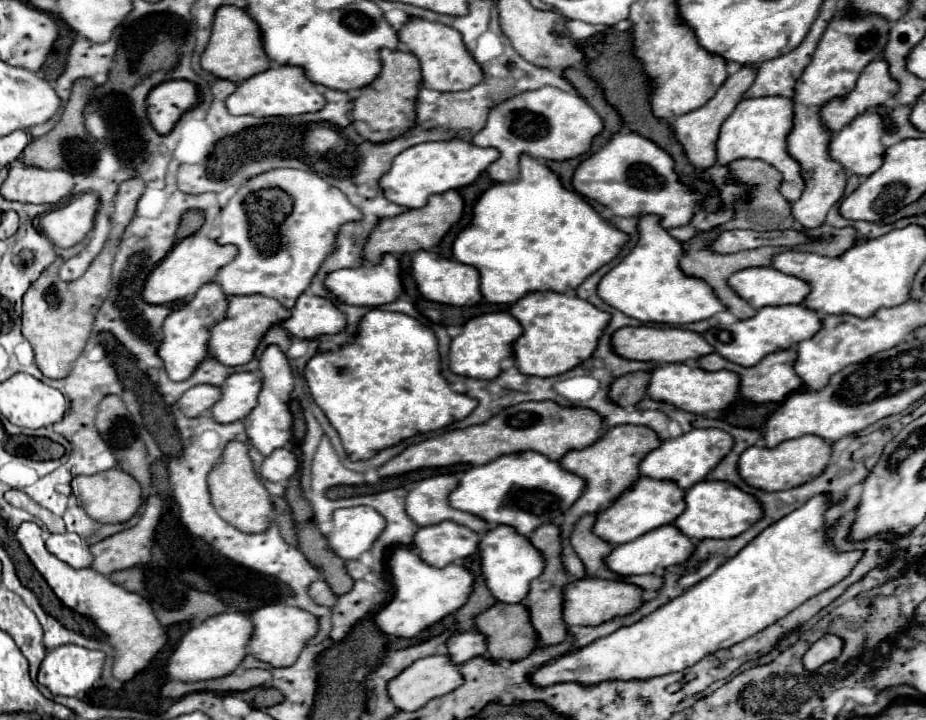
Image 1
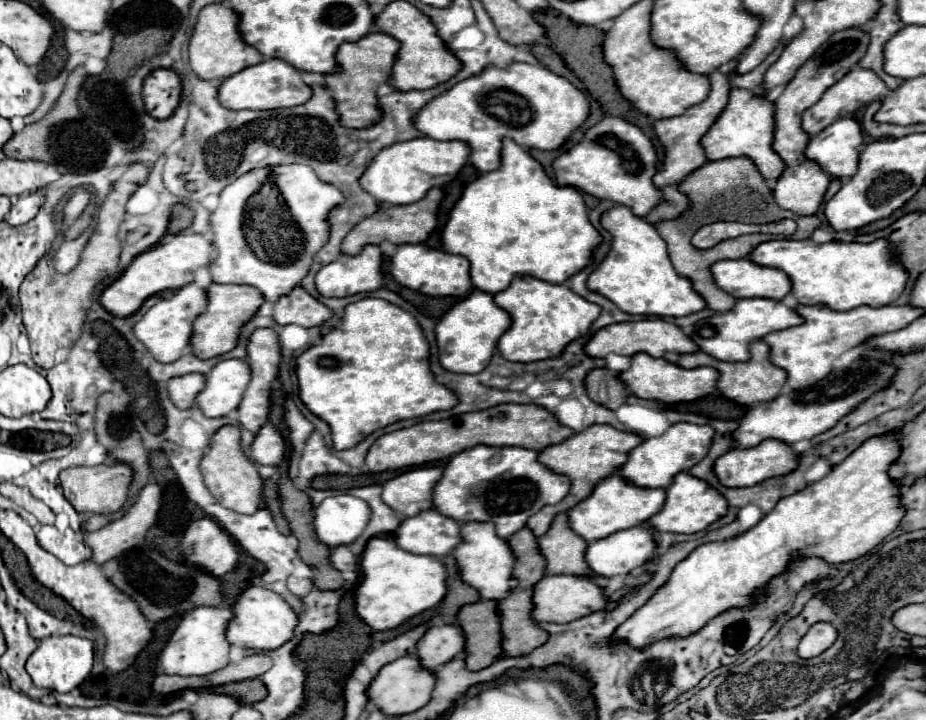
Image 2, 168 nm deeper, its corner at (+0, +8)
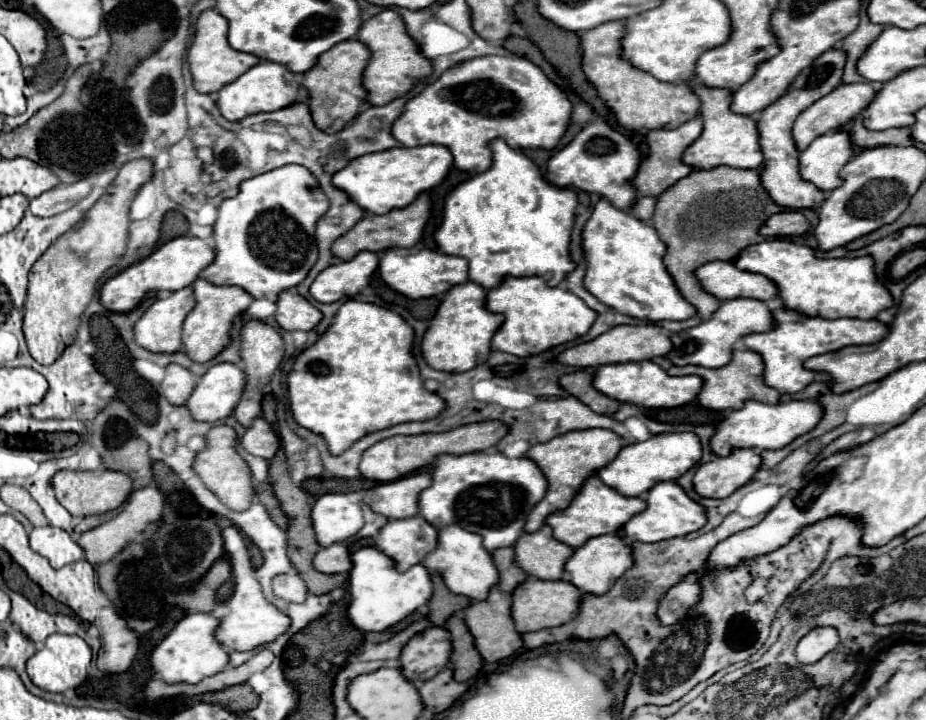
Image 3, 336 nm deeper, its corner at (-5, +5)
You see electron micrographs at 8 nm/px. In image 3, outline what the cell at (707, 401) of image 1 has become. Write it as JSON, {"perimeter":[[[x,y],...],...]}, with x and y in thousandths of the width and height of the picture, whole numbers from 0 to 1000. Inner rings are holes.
{"perimeter":[[[691,501],[691,504],[650,507],[641,515],[639,535],[650,549],[657,549],[659,554],[665,554],[672,560],[683,560],[683,563],[698,565],[698,568],[726,568],[726,565],[734,565],[734,563],[749,557],[758,538],[758,526],[752,521],[724,524],[713,507],[704,501]]]}

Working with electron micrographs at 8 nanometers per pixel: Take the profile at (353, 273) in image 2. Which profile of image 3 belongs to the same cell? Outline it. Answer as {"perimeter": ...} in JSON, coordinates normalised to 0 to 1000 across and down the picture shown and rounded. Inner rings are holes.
{"perimeter":[[[389,349],[378,363],[359,365],[346,376],[346,382],[335,396],[335,410],[346,421],[361,421],[371,413],[382,413],[397,393],[408,371],[408,354],[400,349]]]}

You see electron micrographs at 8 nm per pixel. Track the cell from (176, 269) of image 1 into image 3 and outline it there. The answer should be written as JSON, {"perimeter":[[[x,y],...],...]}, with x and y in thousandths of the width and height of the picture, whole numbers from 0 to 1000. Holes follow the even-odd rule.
{"perimeter":[[[203,326],[190,329],[190,332],[173,340],[162,357],[158,357],[158,360],[140,368],[138,374],[134,374],[132,379],[119,385],[108,404],[108,418],[119,432],[138,435],[153,418],[153,413],[160,404],[192,404],[192,401],[205,399],[214,388],[216,376],[229,365],[229,360],[231,360],[231,346],[225,335],[214,332],[214,329],[203,329]]]}

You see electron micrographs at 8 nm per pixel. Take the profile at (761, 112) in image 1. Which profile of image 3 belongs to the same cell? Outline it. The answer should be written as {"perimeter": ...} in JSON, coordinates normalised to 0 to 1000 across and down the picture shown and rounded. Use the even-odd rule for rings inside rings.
{"perimeter":[[[743,113],[747,129],[756,138],[756,163],[758,163],[758,185],[756,190],[739,210],[737,224],[747,235],[771,235],[778,229],[786,232],[803,232],[803,235],[819,235],[823,229],[823,210],[819,201],[819,182],[816,171],[810,163],[795,160],[788,154],[790,129],[784,124],[771,124],[752,118]]]}

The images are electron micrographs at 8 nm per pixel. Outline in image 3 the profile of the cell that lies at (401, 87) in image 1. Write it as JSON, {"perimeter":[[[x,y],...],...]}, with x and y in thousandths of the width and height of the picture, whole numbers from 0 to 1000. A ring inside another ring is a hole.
{"perimeter":[[[376,54],[363,60],[359,68],[348,74],[343,79],[343,88],[328,101],[326,118],[333,124],[335,160],[341,176],[346,176],[346,182],[363,185],[387,160],[387,149],[391,146],[391,140],[395,140],[395,126],[391,121],[391,99],[395,93],[397,79],[400,71],[391,60],[387,60],[384,54]]]}

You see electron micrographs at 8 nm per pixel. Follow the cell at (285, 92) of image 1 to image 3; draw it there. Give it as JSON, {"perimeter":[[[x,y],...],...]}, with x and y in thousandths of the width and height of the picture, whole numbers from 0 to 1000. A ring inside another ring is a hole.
{"perimeter":[[[283,85],[283,88],[274,90],[272,96],[268,96],[255,113],[240,121],[235,126],[235,140],[233,143],[235,143],[235,151],[242,160],[242,165],[259,168],[259,165],[263,165],[268,160],[274,160],[274,157],[300,154],[300,151],[311,149],[320,138],[322,124],[324,124],[324,118],[322,118],[317,101],[313,101],[307,90],[294,88],[294,85]]]}

